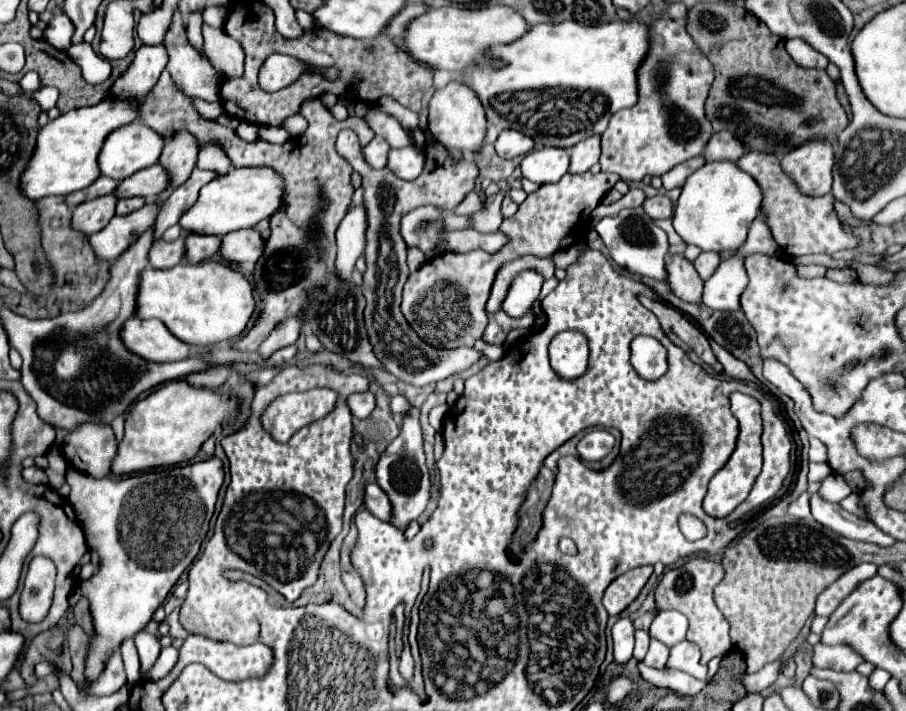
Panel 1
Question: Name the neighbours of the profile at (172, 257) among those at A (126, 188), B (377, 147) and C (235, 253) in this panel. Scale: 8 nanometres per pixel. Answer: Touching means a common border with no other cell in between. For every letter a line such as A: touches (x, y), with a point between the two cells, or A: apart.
A: apart
B: apart
C: apart

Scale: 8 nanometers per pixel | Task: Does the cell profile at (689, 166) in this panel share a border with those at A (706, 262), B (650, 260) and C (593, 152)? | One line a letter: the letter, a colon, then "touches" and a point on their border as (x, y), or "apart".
A: apart
B: apart
C: apart

